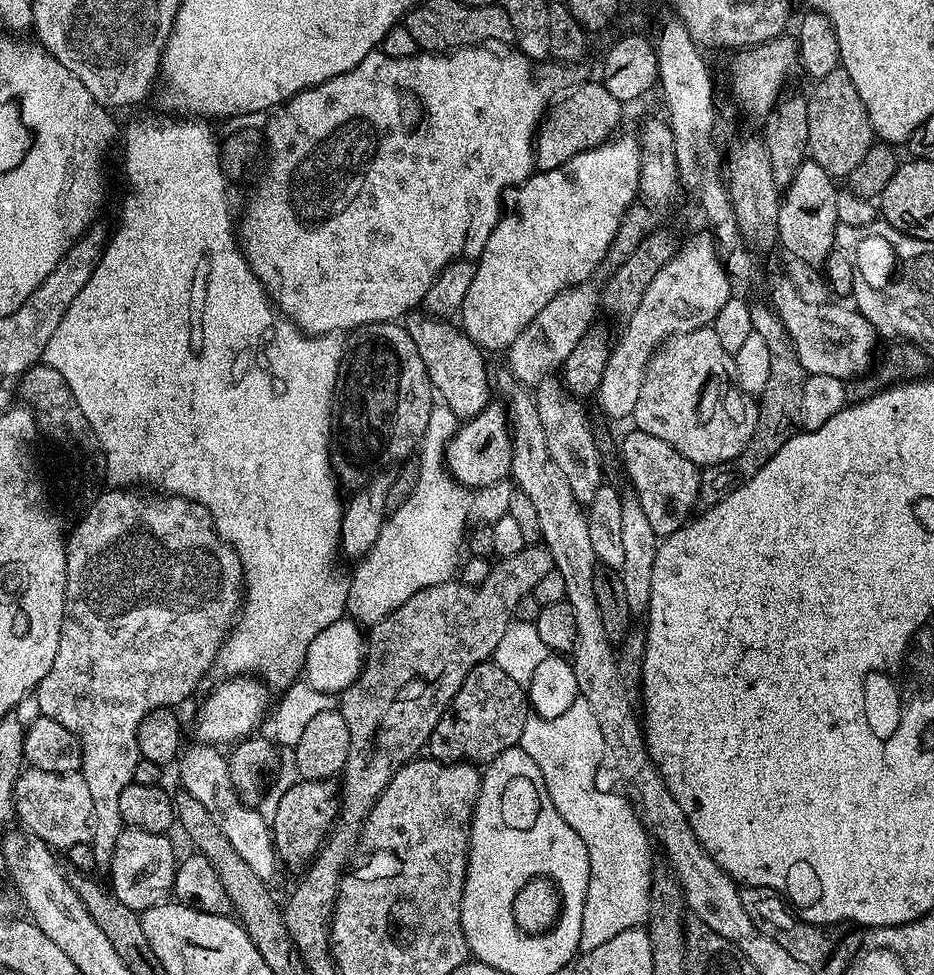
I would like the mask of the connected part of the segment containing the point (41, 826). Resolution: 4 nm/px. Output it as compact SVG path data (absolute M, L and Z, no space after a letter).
M25 767L16 780L12 797L16 803L15 819L21 820L25 824L21 825L49 848L67 850L75 843L91 841L94 802L90 802L86 778L79 772L50 774L46 770Z

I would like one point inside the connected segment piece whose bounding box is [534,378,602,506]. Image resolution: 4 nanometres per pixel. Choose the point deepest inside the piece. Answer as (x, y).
(569, 437)

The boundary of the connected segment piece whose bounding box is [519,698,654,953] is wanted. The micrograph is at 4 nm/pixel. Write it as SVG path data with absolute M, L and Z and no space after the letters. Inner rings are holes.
M576 699L558 718L543 720L541 716L529 715L526 726L522 730L519 747L534 758L538 770L542 770L542 778L546 782L546 790L550 794L550 802L554 802L554 810L562 814L566 826L582 838L586 846L586 854L590 858L590 882L586 890L586 902L582 910L582 934L580 935L580 952L594 950L594 946L602 946L602 942L610 942L622 930L641 927L647 921L650 906L650 882L652 881L652 848L647 830L634 814L631 804L623 794L603 796L596 789L596 771L605 763L602 730L594 718L594 710L590 710L590 702Z

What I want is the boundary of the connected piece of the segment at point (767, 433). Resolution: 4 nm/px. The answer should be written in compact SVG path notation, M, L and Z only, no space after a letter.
M768 306L753 307L752 331L766 338L766 347L770 350L770 378L766 382L766 390L762 390L762 394L758 397L758 422L742 454L721 464L705 467L701 471L699 503L704 506L722 502L722 498L726 498L734 490L738 490L738 486L754 478L754 474L758 474L758 470L762 470L762 466L766 466L766 462L770 462L770 458L774 458L774 454L778 454L778 450L786 446L788 439L801 431L802 386L806 373L802 362L798 362L798 354L794 350L792 339L788 337L788 331L776 317L775 311Z

